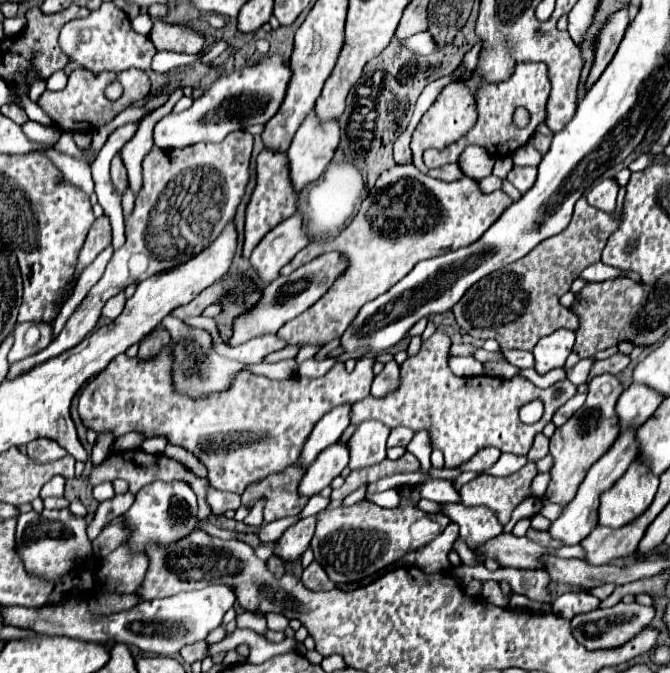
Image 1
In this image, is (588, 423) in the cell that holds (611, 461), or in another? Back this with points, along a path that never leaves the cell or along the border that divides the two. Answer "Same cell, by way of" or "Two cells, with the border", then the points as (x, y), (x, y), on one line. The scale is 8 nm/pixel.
Two cells, with the border (563, 507), (576, 497), (576, 492), (582, 480), (590, 471), (590, 468), (610, 450), (621, 433)

